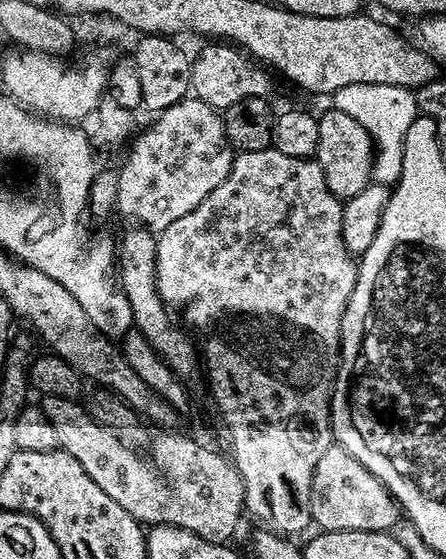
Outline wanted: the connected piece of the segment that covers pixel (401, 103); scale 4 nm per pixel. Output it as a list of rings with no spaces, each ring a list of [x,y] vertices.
[[[358,84],[345,86],[333,93],[333,107],[349,114],[353,122],[361,122],[376,146],[375,171],[373,180],[376,184],[394,186],[401,174],[401,158],[405,130],[415,121],[417,115],[417,96],[412,89],[401,86],[381,86],[380,84]]]

